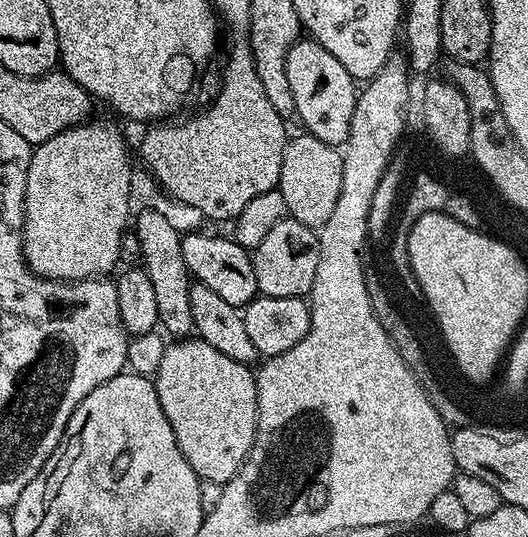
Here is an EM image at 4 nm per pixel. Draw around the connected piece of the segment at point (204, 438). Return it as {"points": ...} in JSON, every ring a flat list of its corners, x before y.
{"points":[[180,338,165,347,161,365,158,366,154,375,154,383,158,394,158,402,162,402,162,410,174,430,174,438,178,442,186,462,190,462,190,466,201,480,218,482,222,486,227,484,228,480,234,478,234,474,243,468,244,460,248,457,248,452,252,449,252,443,256,437,258,402,256,401,256,378,253,369,242,362,234,362,234,358,226,358,226,354,222,354,222,350,214,350,214,346,210,346,210,342,199,338]]}

